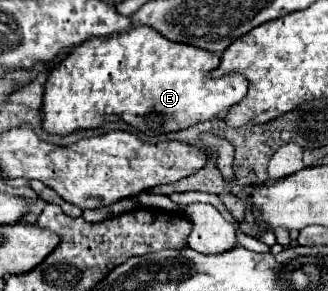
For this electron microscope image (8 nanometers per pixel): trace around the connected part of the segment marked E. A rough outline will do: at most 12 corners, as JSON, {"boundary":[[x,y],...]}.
{"boundary":[[150,27],[76,45],[42,129],[146,135],[224,115],[242,75]]}

